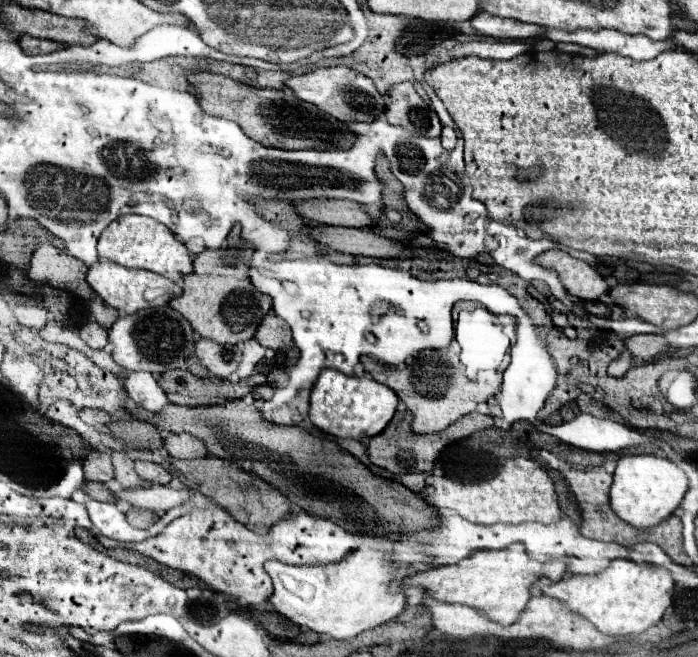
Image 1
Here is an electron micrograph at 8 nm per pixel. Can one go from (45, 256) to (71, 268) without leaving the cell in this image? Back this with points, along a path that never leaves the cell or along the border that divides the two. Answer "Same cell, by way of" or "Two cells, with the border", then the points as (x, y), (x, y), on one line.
Same cell, by way of (56, 270)

